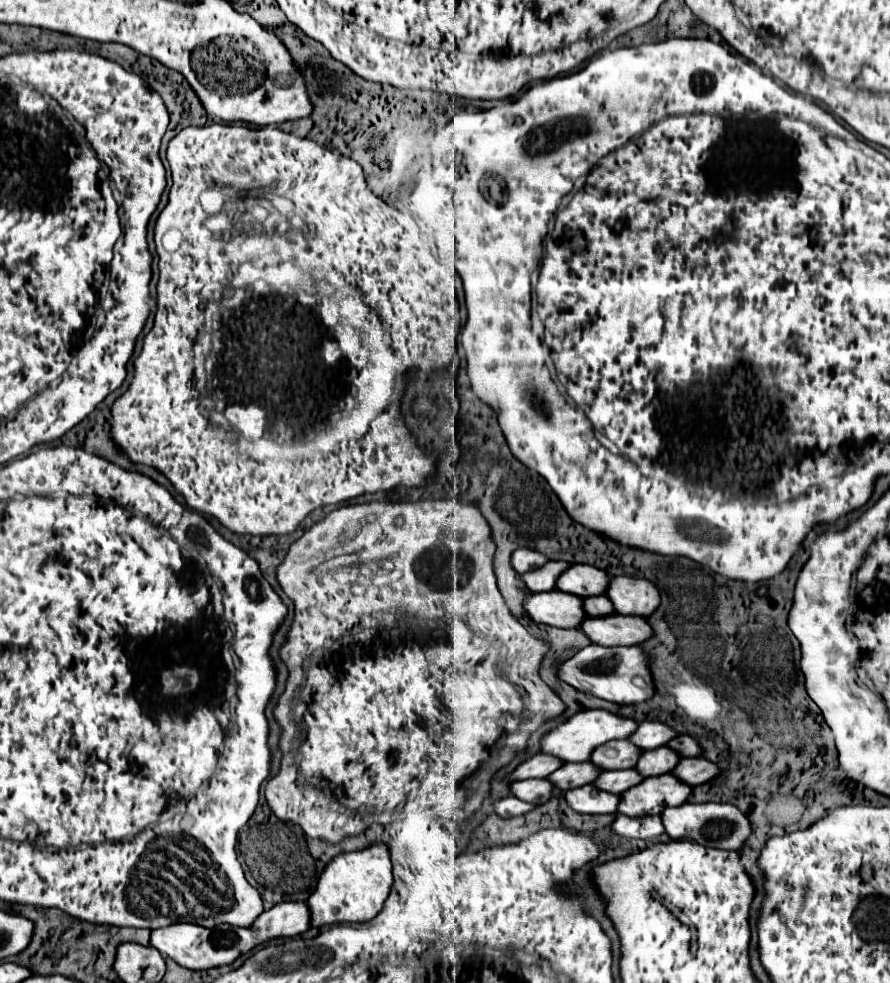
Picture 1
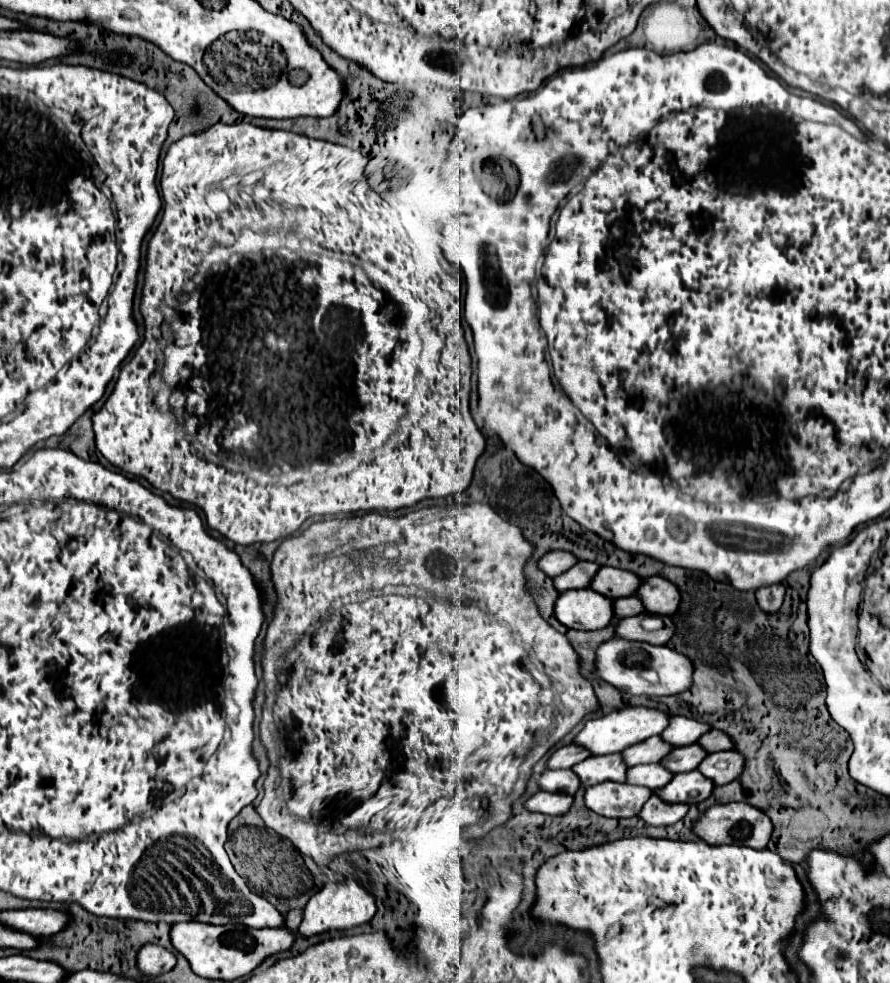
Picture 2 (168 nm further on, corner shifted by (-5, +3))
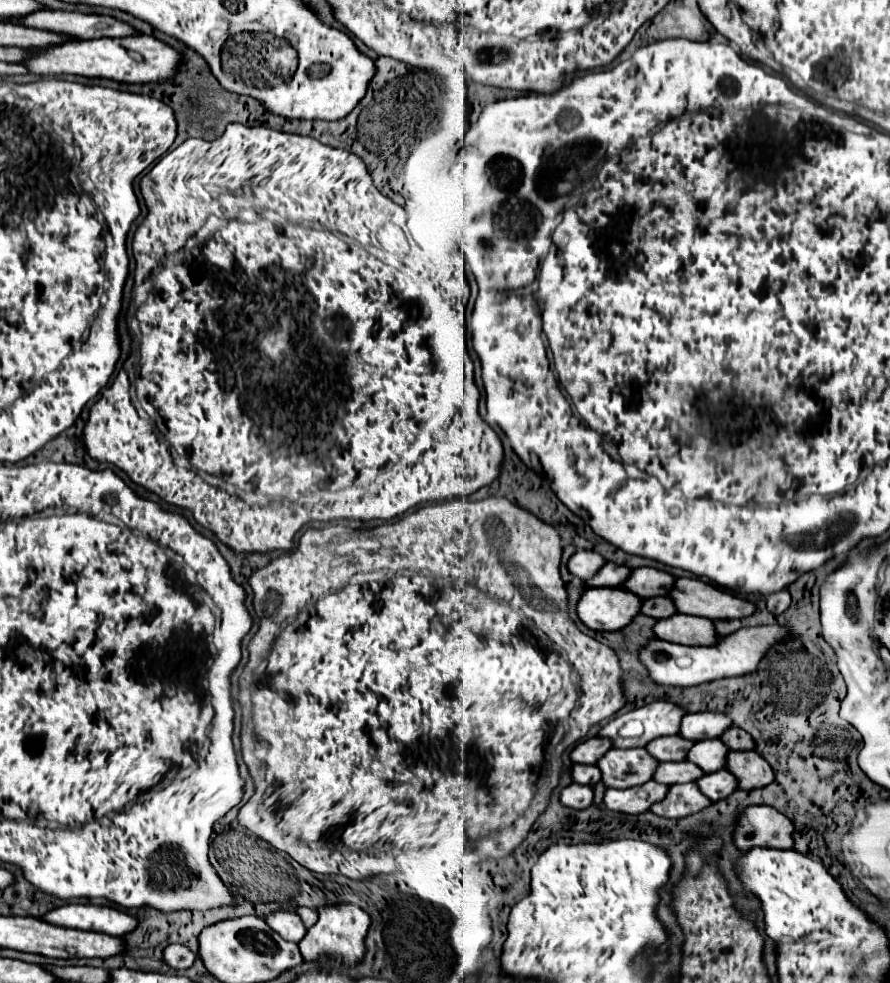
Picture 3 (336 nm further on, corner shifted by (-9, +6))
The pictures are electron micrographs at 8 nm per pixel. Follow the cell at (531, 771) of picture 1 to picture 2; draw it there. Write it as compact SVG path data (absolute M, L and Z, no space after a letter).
M570 744L570 746L562 746L558 748L552 758L548 760L548 768L556 770L556 768L572 768L574 764L586 760L588 756L592 756L586 748L578 746L578 744Z

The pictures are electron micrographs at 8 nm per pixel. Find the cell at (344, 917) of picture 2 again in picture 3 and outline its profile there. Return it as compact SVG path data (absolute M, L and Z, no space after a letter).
M340 903L340 905L324 905L324 909L318 909L318 921L316 925L312 925L304 939L298 943L302 957L306 961L310 959L318 959L320 955L332 955L342 959L344 963L356 963L362 959L364 955L364 937L366 931L370 927L370 915L360 909L354 903Z

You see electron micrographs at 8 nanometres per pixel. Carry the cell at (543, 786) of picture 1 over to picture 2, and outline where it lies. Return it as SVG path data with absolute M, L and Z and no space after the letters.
M546 770L540 778L540 788L546 792L564 792L574 796L580 788L580 780L572 770Z

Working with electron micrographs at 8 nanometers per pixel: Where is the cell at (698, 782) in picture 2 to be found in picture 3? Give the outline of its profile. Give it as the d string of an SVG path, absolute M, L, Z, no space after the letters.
M726 769L702 775L700 779L696 779L696 785L710 801L720 801L720 799L728 797L734 789L738 789L738 783L734 781L734 775L726 773Z

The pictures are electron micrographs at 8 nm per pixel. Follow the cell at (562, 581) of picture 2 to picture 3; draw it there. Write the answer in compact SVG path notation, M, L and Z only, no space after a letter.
M604 563L602 569L586 583L586 587L596 587L596 585L606 585L606 587L618 587L626 577L630 575L630 569L628 567L622 567L622 565L616 565L616 563Z

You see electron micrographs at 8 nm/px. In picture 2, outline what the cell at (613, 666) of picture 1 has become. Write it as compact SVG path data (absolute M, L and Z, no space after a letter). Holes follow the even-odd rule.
M612 638L598 648L596 672L602 680L606 680L608 684L616 686L622 692L648 694L648 696L670 696L670 694L682 694L692 686L694 662L688 656L682 656L680 652L676 652L668 646L652 646L652 644L646 644L646 642L632 642L632 640ZM648 666L658 674L656 684L640 678L642 670L648 668Z

